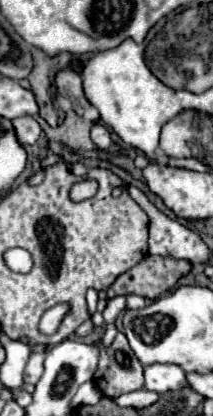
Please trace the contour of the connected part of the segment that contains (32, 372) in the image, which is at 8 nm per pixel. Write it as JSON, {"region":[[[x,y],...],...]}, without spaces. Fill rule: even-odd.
{"region":[[[31,354],[27,366],[25,366],[25,382],[27,384],[37,384],[37,380],[43,374],[43,360],[45,354]]]}

